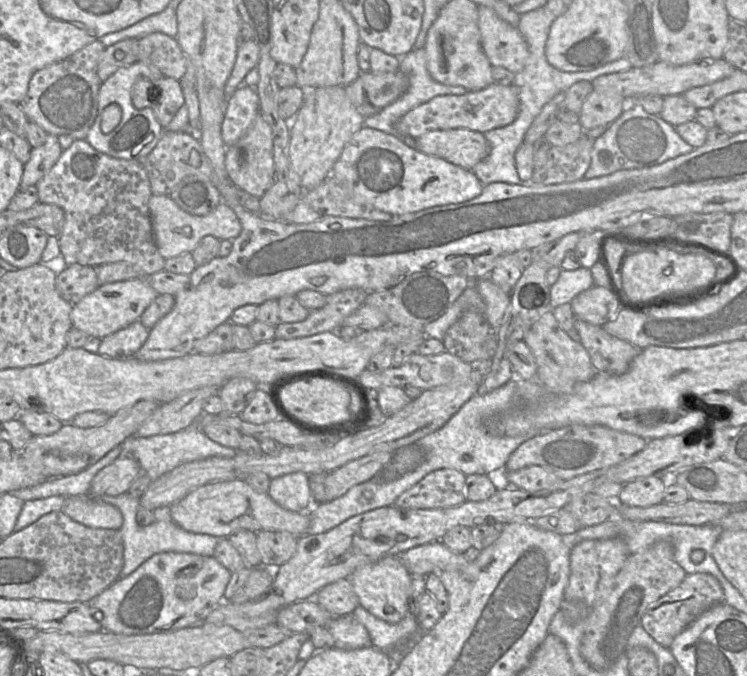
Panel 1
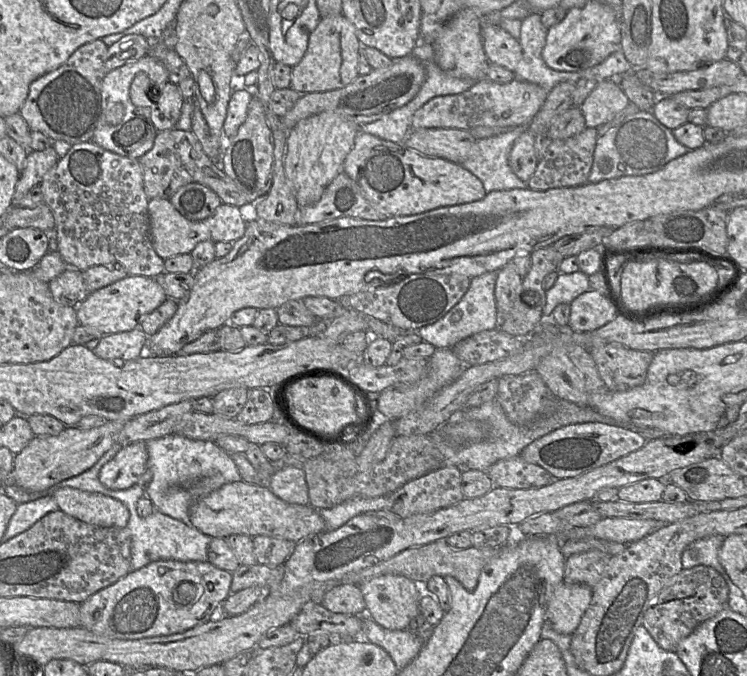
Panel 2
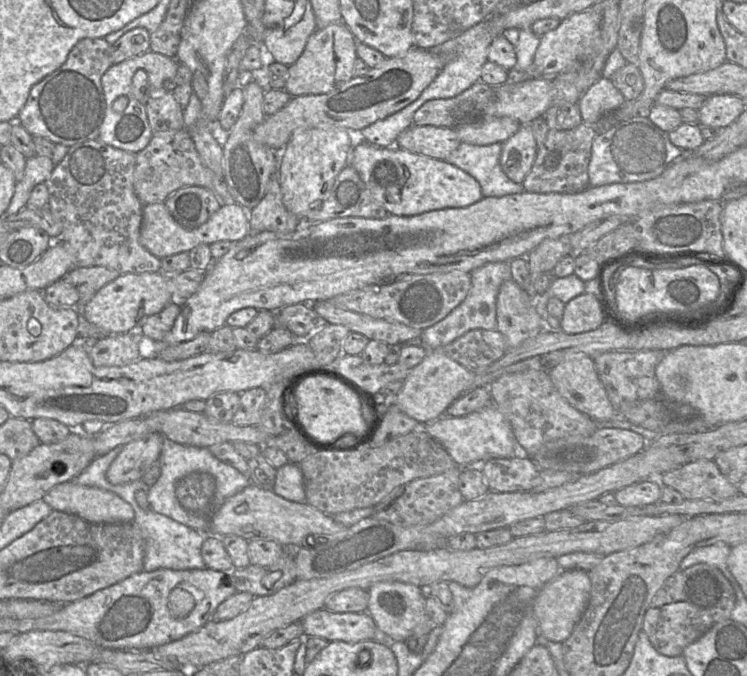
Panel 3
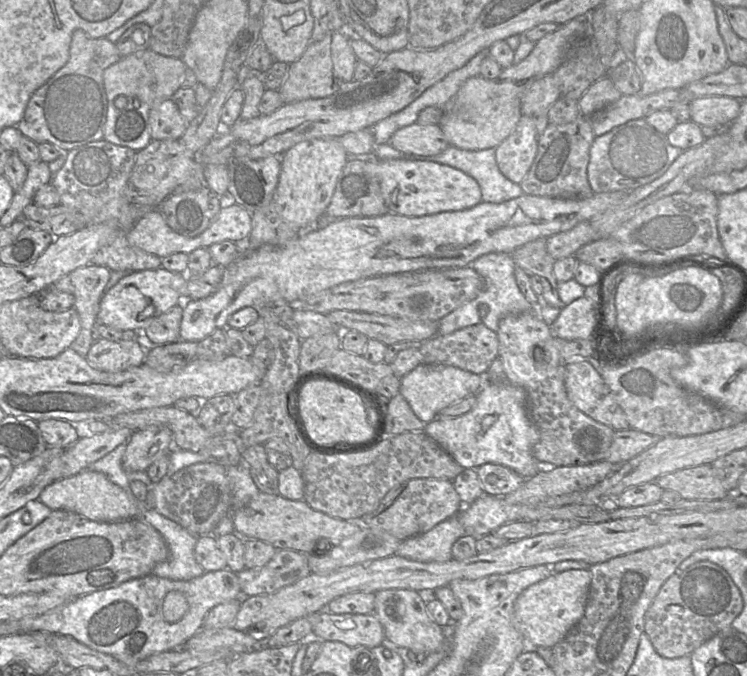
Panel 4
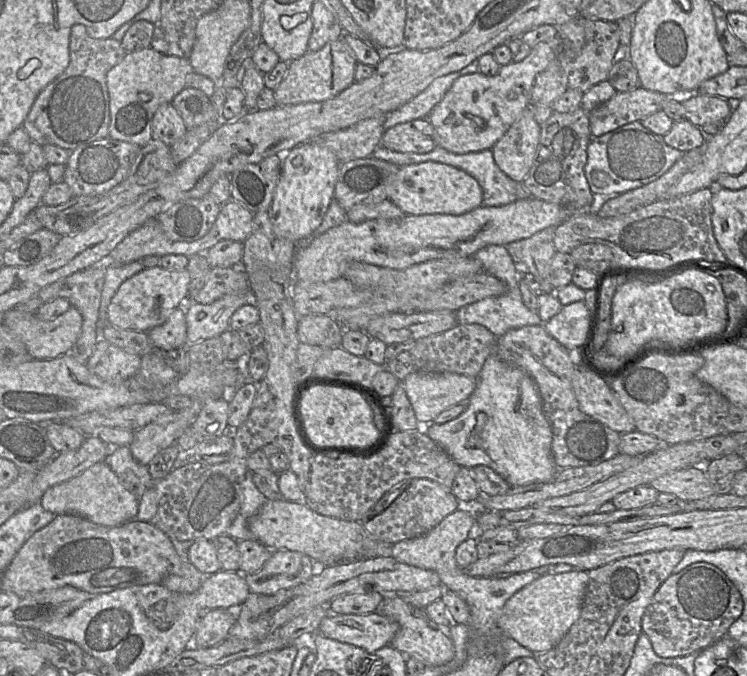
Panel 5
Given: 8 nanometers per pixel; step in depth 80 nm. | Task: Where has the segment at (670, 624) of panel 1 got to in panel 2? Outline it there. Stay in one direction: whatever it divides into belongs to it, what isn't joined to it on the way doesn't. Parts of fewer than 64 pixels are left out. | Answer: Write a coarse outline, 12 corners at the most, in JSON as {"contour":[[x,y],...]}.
{"contour":[[705,565],[683,568],[642,625],[676,652],[728,608],[728,585]]}

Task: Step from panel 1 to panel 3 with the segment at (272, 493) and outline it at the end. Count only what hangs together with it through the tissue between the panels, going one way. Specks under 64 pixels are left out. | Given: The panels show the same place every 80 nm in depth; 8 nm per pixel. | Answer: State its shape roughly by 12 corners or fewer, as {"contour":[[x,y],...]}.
{"contour":[[298,464],[276,470],[275,494],[307,503]]}

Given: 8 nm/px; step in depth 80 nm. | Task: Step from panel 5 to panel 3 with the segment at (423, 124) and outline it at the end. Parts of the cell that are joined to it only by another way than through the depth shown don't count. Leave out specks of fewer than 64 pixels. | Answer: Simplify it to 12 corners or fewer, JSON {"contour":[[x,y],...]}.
{"contour":[[413,124],[394,146],[445,160],[461,143],[455,128]]}

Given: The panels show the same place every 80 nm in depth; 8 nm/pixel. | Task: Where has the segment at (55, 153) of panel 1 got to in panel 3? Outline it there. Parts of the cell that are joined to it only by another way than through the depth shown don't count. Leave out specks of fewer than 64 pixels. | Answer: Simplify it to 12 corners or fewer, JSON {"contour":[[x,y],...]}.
{"contour":[[50,157],[28,158],[5,215],[25,208],[34,187],[50,178]]}

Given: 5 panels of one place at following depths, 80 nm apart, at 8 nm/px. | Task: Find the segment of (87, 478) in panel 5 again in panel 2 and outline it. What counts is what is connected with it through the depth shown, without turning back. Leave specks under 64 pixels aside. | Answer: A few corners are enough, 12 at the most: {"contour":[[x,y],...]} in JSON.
{"contour":[[63,486],[59,510],[87,524],[119,528],[129,510],[112,497]]}

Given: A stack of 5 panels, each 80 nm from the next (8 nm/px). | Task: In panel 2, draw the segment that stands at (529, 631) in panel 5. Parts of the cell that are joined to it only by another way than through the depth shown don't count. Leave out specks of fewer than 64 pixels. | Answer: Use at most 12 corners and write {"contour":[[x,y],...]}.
{"contour":[[561,583],[546,620],[572,635],[588,608],[592,588]]}

